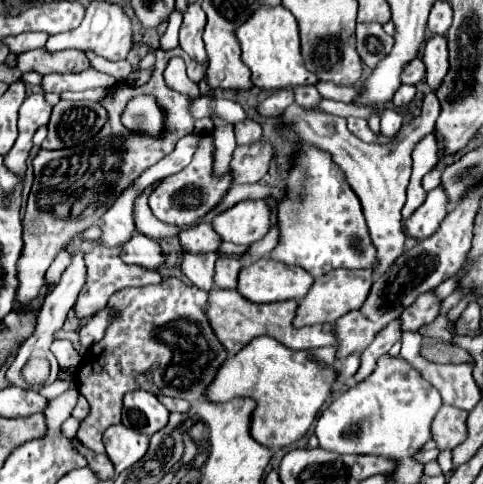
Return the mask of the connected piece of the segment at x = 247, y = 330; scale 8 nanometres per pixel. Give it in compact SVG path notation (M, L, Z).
M209 290L209 300L205 304L205 314L209 318L209 324L219 338L219 342L225 346L229 354L239 352L247 342L251 342L257 336L271 336L285 344L291 350L313 350L321 346L333 346L333 332L331 326L305 326L305 328L293 328L293 310L297 308L297 302L285 300L285 302L271 302L271 304L253 304L241 298L235 290Z

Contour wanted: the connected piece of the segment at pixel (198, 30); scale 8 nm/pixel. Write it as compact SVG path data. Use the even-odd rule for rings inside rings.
M191 4L183 14L183 24L179 30L179 46L196 61L207 61L207 53L202 38L205 28L205 12L199 4Z

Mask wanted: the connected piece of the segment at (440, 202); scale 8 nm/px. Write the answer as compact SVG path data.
M441 186L427 194L427 200L405 220L405 234L417 242L429 238L447 216L447 196Z

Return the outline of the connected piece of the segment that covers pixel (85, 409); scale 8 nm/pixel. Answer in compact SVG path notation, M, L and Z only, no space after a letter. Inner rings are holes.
M79 394L77 404L73 409L71 415L76 419L78 419L81 423L87 417L89 411L90 411L90 407L87 400L82 394Z

